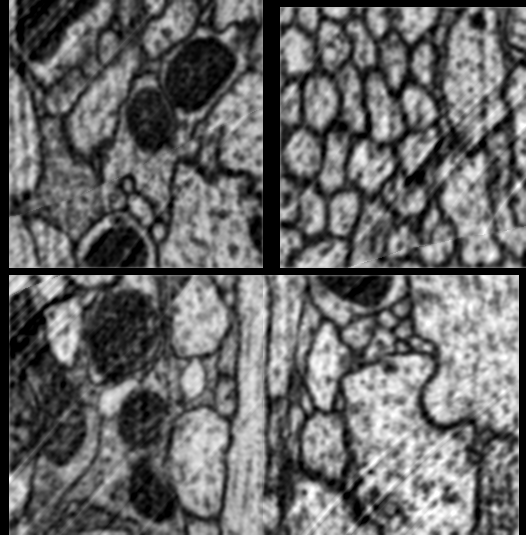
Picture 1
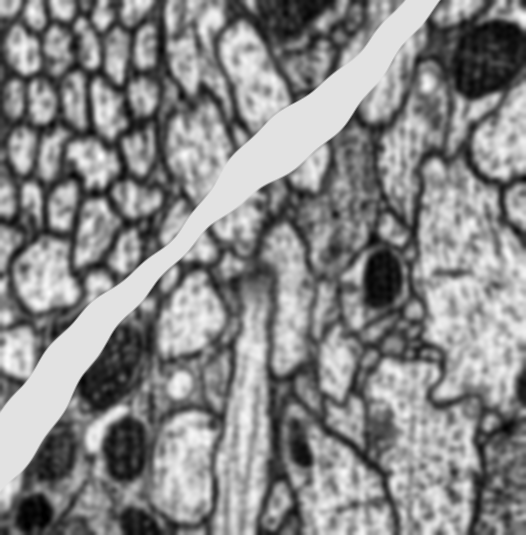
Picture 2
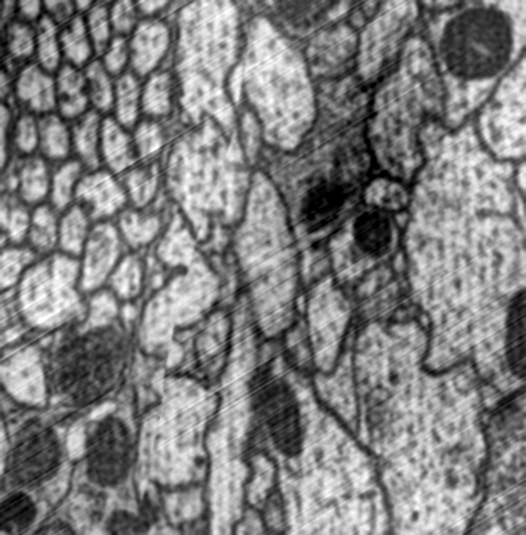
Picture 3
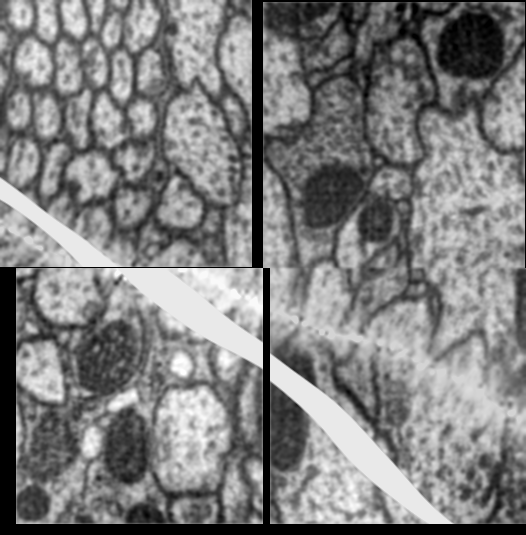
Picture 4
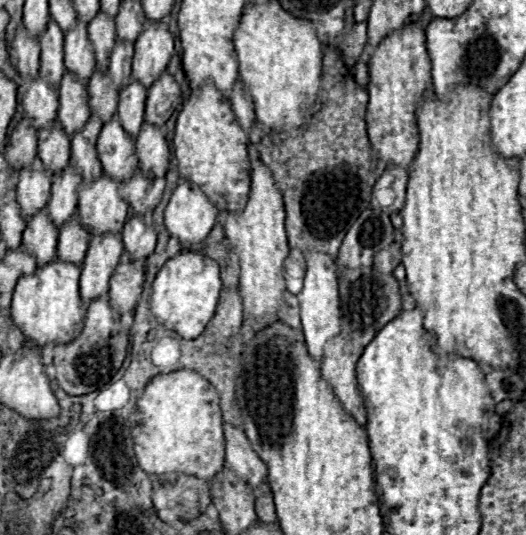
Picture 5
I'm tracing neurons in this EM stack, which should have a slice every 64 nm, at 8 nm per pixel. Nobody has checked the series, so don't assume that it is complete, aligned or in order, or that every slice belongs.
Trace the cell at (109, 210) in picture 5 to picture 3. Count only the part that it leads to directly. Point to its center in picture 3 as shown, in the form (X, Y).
(104, 196)

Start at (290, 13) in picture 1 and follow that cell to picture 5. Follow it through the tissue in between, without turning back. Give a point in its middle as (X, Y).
(25, 52)

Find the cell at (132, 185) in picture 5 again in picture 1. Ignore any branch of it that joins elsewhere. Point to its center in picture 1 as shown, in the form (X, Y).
(416, 150)

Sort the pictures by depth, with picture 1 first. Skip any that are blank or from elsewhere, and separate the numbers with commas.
1, 2, 3, 4, 5

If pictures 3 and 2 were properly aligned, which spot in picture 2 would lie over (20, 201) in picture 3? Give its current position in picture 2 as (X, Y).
(6, 182)

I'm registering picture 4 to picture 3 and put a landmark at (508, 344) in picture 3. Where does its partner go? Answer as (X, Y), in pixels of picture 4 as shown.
(518, 325)

